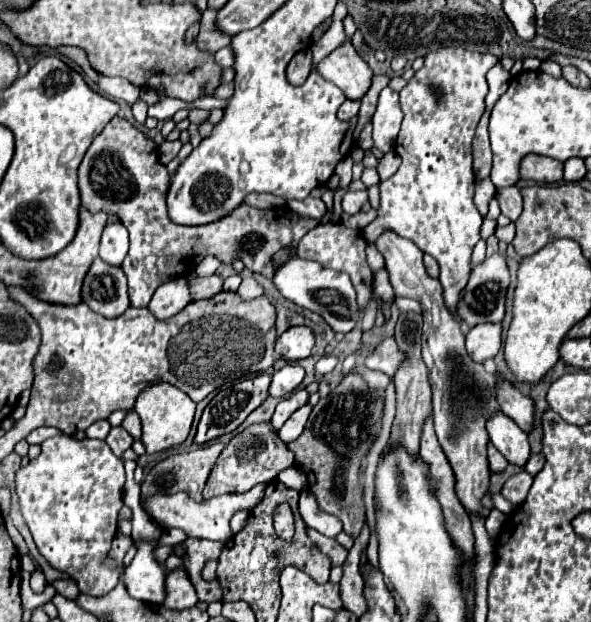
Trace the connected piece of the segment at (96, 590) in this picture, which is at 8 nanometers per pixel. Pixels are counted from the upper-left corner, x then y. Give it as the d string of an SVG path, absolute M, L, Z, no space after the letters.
M72 436L44 440L40 456L18 470L16 494L36 548L52 568L68 574L78 584L80 594L100 598L116 587L121 570L107 553L124 506L124 466L106 442L74 440Z

